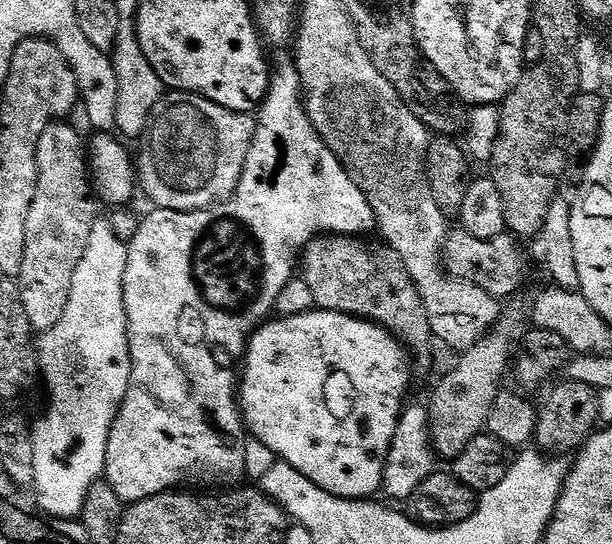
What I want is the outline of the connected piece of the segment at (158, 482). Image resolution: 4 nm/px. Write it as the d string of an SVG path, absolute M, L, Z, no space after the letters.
M292 63L280 66L270 78L266 100L262 102L256 113L254 138L250 144L248 159L244 163L244 171L240 175L240 183L234 194L206 209L172 211L155 208L150 212L154 213L141 218L136 235L128 242L128 263L124 271L124 311L128 323L132 375L126 397L118 409L118 417L114 421L114 426L110 428L110 438L106 448L104 477L124 503L133 503L157 493L177 490L179 487L234 487L241 482L238 480L246 477L244 447L248 437L244 432L236 386L240 381L238 368L250 337L255 329L275 312L276 295L280 295L284 283L288 283L290 278L295 276L300 254L306 244L323 235L366 235L369 234L366 232L369 229L373 230L376 225L374 212L366 195L360 191L360 187L356 187L356 183L352 183L352 179L344 171L342 164L320 139L316 127L312 127L302 100L302 81L299 79L297 67Z

